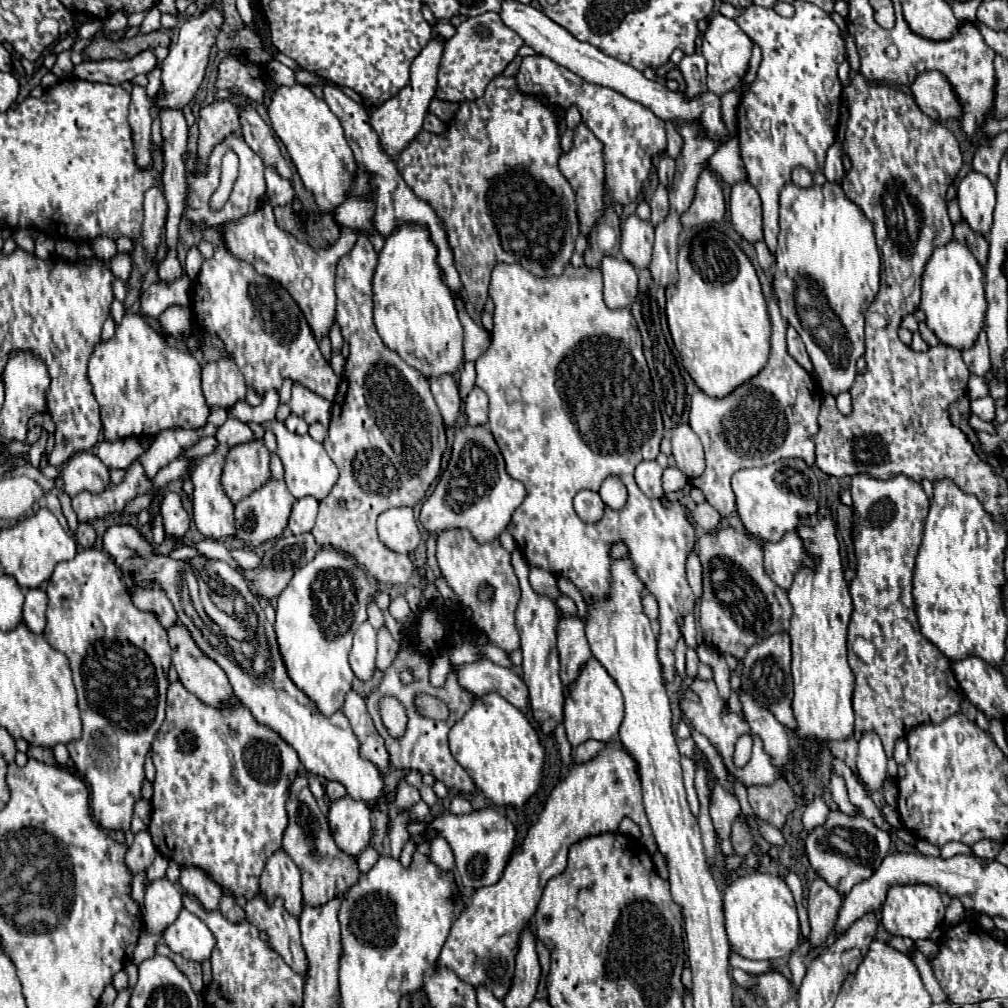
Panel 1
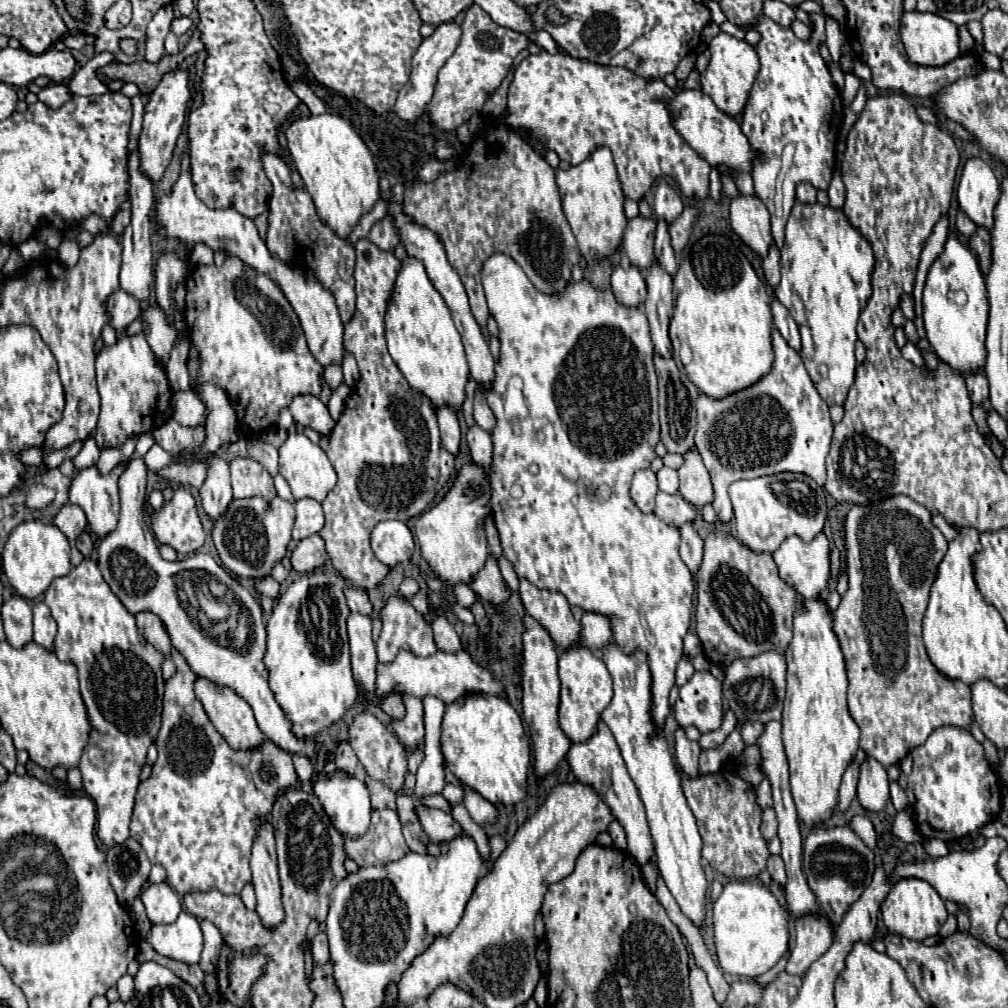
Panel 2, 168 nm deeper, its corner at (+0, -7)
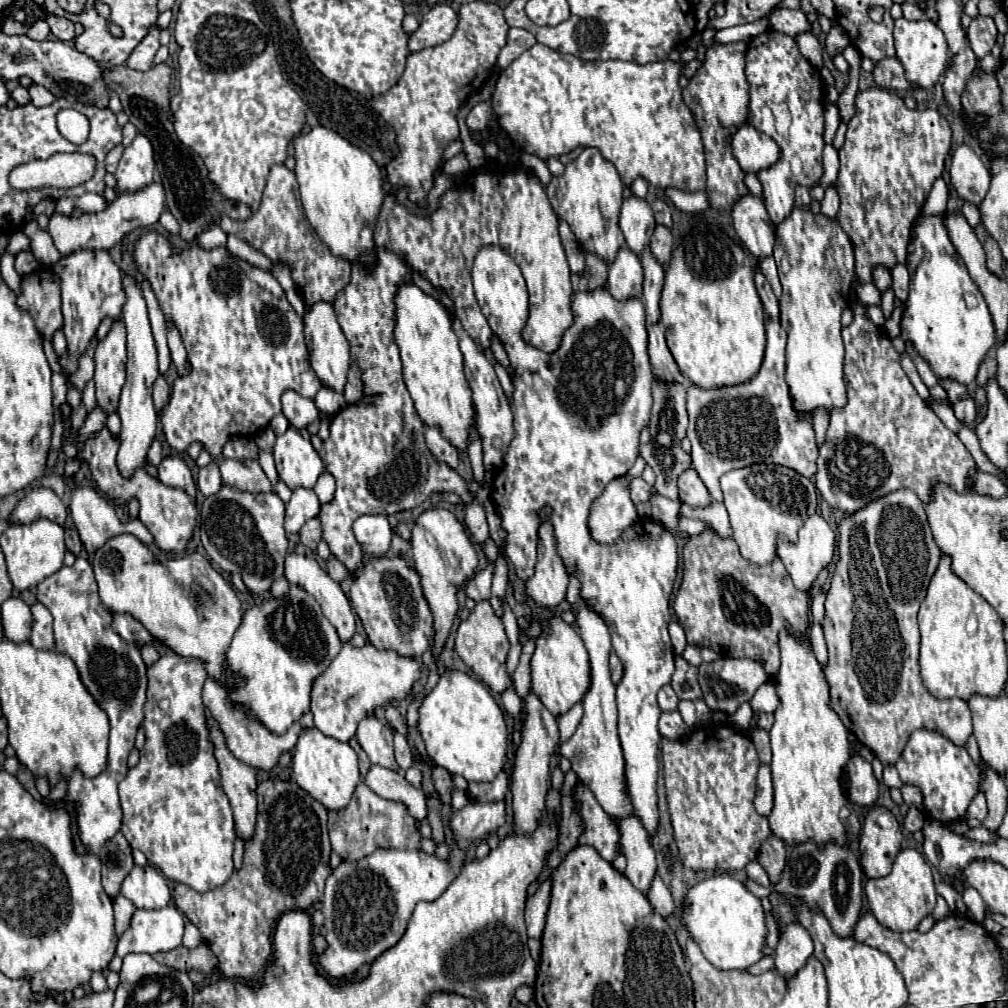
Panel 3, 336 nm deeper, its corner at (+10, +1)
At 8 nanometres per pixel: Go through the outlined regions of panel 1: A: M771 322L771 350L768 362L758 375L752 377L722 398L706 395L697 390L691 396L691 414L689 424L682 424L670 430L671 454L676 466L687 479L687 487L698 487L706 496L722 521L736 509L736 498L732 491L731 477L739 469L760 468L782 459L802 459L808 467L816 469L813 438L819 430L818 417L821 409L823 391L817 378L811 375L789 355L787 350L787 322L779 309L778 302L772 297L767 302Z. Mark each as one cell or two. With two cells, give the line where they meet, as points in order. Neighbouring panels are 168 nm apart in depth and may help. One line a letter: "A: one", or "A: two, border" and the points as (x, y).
A: two, border (689, 423), (691, 430), (701, 442), (705, 463), (705, 468), (691, 483), (692, 486)

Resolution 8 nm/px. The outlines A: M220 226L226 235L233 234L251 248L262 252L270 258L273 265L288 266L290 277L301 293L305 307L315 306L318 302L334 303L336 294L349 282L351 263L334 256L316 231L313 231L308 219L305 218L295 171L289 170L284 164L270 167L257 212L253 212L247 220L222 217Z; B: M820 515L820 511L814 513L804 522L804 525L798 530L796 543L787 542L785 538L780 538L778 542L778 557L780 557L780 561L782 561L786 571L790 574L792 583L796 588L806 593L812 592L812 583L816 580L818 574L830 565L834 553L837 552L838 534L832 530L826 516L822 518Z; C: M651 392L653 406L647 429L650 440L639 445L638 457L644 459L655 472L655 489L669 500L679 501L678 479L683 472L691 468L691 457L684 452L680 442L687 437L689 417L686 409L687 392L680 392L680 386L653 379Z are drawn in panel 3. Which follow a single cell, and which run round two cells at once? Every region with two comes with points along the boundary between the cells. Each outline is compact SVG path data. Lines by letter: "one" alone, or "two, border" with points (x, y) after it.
A: one
B: one
C: one

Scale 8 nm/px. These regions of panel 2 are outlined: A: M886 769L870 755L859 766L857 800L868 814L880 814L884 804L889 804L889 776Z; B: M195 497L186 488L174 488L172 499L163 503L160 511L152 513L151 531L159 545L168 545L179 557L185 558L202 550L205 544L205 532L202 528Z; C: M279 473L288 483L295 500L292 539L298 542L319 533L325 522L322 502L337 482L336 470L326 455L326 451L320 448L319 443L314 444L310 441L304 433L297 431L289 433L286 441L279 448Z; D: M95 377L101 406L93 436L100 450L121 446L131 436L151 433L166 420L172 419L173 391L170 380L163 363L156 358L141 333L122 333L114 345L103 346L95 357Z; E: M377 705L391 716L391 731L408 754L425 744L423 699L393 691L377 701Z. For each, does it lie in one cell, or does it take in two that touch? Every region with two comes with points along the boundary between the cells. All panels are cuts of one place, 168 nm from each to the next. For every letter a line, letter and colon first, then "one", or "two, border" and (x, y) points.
A: one
B: one
C: two, border (295, 501), (301, 497), (312, 497), (321, 503)
D: one
E: two, border (402, 694), (401, 698), (405, 705), (405, 713), (401, 718), (392, 717)

